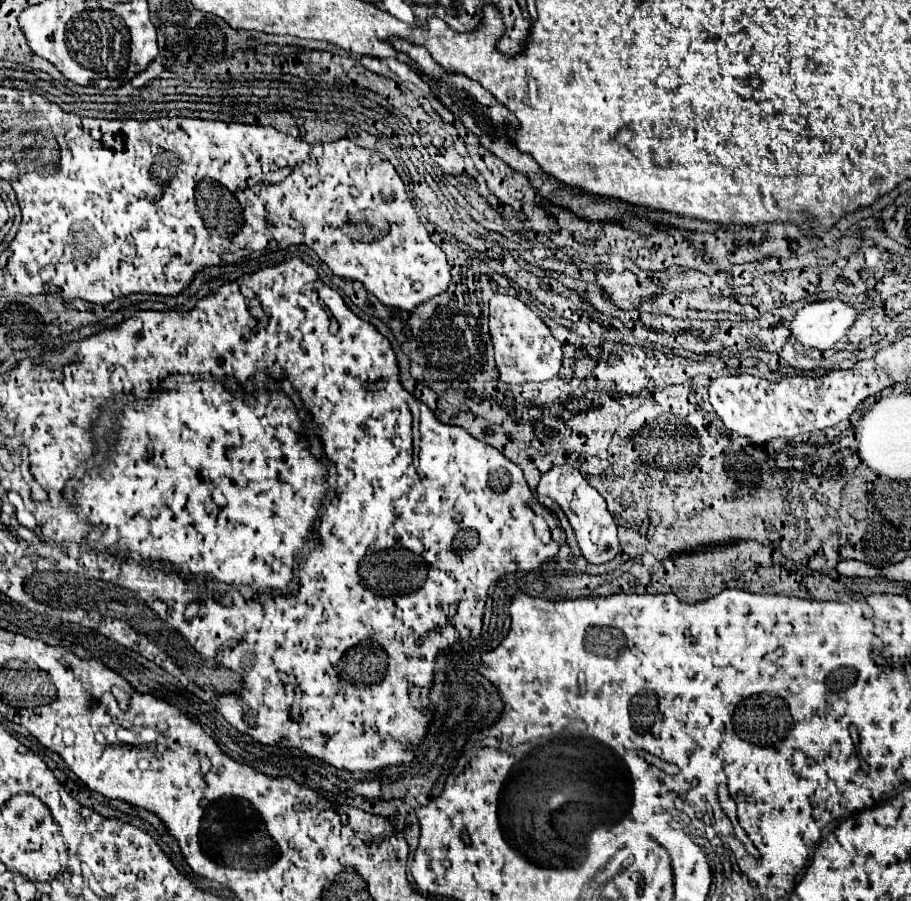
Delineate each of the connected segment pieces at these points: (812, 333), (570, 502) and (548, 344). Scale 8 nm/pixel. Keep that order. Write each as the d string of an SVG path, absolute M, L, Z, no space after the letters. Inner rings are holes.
M841 300L811 302L795 314L791 332L803 346L825 350L847 336L857 316L859 312L853 308L853 304Z
M553 466L549 472L541 476L541 482L537 486L539 494L545 494L553 498L561 510L565 512L567 520L571 522L581 554L589 564L605 564L613 560L619 552L619 538L617 538L617 524L613 516L607 512L603 496L585 480L585 476L575 470L573 466Z
M497 294L489 302L489 330L493 336L495 362L503 382L545 382L561 370L561 342L551 334L545 322L525 306L517 296Z

